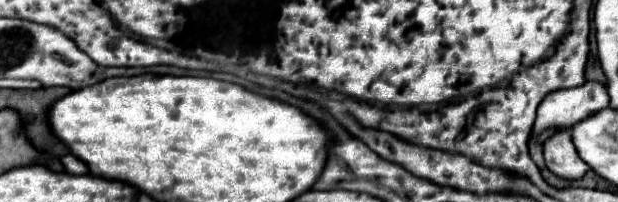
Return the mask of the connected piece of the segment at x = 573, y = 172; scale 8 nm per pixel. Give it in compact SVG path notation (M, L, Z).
M561 129L549 141L545 141L543 153L547 169L561 179L575 181L589 171L589 165L585 165L579 153L575 151L569 129Z

